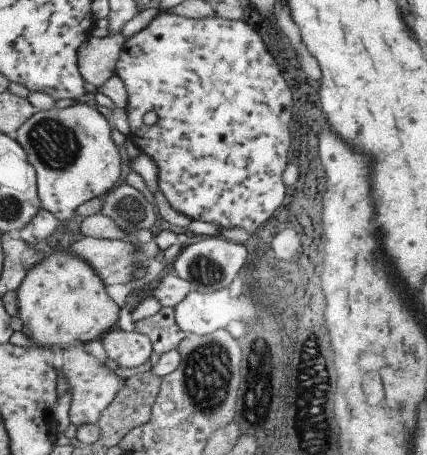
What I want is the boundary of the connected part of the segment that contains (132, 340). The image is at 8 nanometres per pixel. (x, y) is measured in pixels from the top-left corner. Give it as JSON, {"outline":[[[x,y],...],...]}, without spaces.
{"outline":[[[114,327],[102,333],[99,340],[112,366],[134,369],[146,363],[146,360],[153,359],[150,340],[142,333],[122,331]]]}

